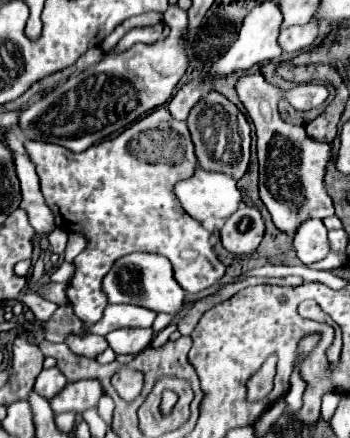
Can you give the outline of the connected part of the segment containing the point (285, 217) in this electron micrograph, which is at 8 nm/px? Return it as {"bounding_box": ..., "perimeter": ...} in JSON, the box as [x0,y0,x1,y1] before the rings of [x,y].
{"bounding_box":[235,72,333,236],"perimeter":[[[259,72],[241,76],[235,84],[235,90],[255,124],[259,156],[259,196],[267,206],[273,224],[291,236],[293,230],[307,218],[333,216],[333,202],[323,186],[323,174],[325,164],[331,158],[331,146],[307,138],[303,126],[293,126],[281,120],[277,102],[283,98],[283,92],[265,82]]]}

